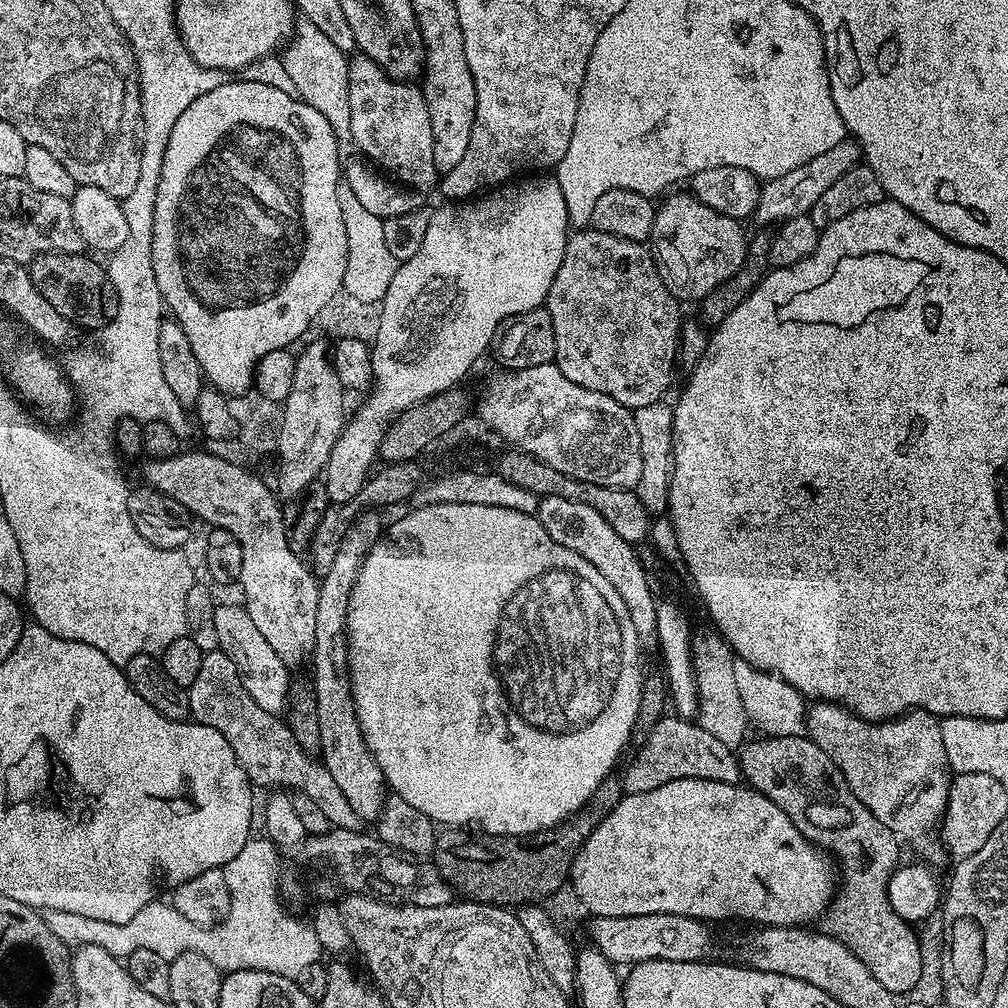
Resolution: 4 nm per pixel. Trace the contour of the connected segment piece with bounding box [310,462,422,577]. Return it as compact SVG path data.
M409 462L407 464L388 464L381 472L373 471L365 480L362 490L347 502L333 503L322 514L322 522L318 522L318 530L314 532L312 547L310 549L310 567L317 577L324 576L326 570L330 570L330 562L334 562L334 554L338 554L338 546L342 543L342 538L346 538L346 530L356 520L357 516L365 510L384 510L387 504L400 504L411 501L412 495L422 483L420 477L419 463Z

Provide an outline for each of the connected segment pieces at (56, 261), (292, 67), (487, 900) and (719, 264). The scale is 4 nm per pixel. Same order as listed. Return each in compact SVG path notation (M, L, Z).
M48 252L32 260L28 269L38 292L58 314L62 314L77 327L99 330L117 312L117 296L107 269L94 259L85 253Z
M302 18L293 29L293 37L285 47L282 59L290 78L297 84L300 99L322 114L338 140L349 139L351 130L347 55L338 50L318 26Z
M615 775L607 776L602 783L598 786L598 790L595 794L593 794L590 799L588 799L588 803L585 807L581 808L579 812L576 813L575 816L564 821L563 824L555 827L555 828L547 828L546 830L542 830L541 832L535 832L534 834L530 834L529 836L505 836L503 839L499 841L500 844L500 853L497 856L488 857L486 853L484 853L484 848L480 844L468 844L465 848L460 848L457 852L452 852L452 836L451 831L444 830L439 833L436 837L436 850L434 853L434 863L438 871L442 874L442 878L446 883L451 886L453 893L462 895L461 897L467 898L469 901L478 903L478 904L495 904L497 906L519 906L521 904L534 904L537 902L544 902L544 899L547 896L552 896L556 891L559 890L560 887L567 885L569 883L570 877L572 875L572 863L574 862L574 858L578 854L578 850L584 845L584 840L586 838L590 838L590 834L594 834L594 830L598 825L602 822L602 818L606 814L610 814L610 810L614 810L614 806L618 806L618 802L620 801L621 796L625 795L624 785L621 783L619 779Z
M687 191L675 192L656 209L650 251L666 290L681 302L700 302L742 266L748 248L746 235L740 229L741 221L710 210Z

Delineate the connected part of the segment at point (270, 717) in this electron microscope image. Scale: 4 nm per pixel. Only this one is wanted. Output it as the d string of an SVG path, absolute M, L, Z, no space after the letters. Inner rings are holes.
M219 650L205 652L198 678L194 678L187 689L191 719L198 724L214 726L214 730L218 730L218 734L230 742L238 762L257 789L301 792L329 820L332 828L356 830L361 827L360 816L354 814L350 802L346 802L338 782L330 778L330 770L326 770L324 763L298 746L291 728L280 716L262 710L262 706L258 706L258 702L246 694L246 686L242 686L240 681L240 671L234 662L230 662L228 655Z

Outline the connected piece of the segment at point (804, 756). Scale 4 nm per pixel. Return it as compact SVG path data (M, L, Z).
M807 735L756 739L760 740L749 739L738 752L743 779L770 798L810 843L824 849L838 865L838 887L824 911L823 931L862 958L866 970L886 990L911 993L921 973L920 942L913 925L896 913L888 897L888 879L901 863L901 841L854 798L838 766Z

